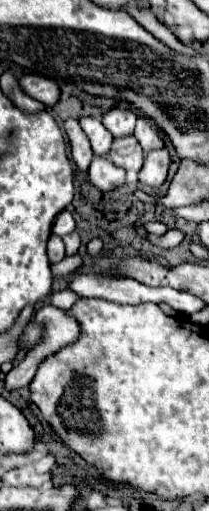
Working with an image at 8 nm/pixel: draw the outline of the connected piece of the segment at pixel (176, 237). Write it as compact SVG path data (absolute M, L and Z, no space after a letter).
M170 229L168 233L164 233L164 235L160 235L160 237L154 237L154 235L152 235L150 241L152 241L154 245L162 247L162 249L174 249L174 247L180 245L182 239L184 239L184 233L180 233L178 229Z

